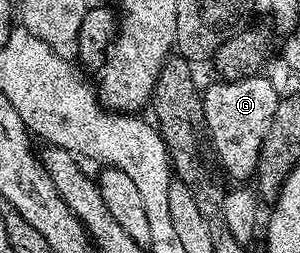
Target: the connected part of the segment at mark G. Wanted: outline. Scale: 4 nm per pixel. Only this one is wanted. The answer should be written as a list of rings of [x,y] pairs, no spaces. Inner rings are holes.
[[[256,73],[241,81],[214,81],[202,92],[203,123],[205,131],[211,134],[215,155],[219,163],[235,178],[235,181],[251,181],[256,178],[261,157],[263,138],[273,125],[273,113],[277,113],[280,96],[273,89],[266,74]]]

